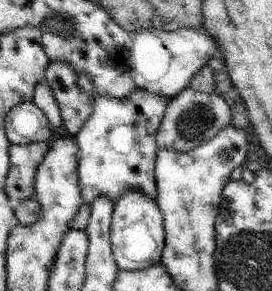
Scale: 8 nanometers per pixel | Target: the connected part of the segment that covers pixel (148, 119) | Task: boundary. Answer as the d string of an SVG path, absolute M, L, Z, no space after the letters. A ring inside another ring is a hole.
M142 90L127 98L116 99L95 93L91 116L76 134L78 142L78 181L83 202L92 205L99 197L115 202L126 191L140 191L156 202L154 164L156 134L171 99Z

